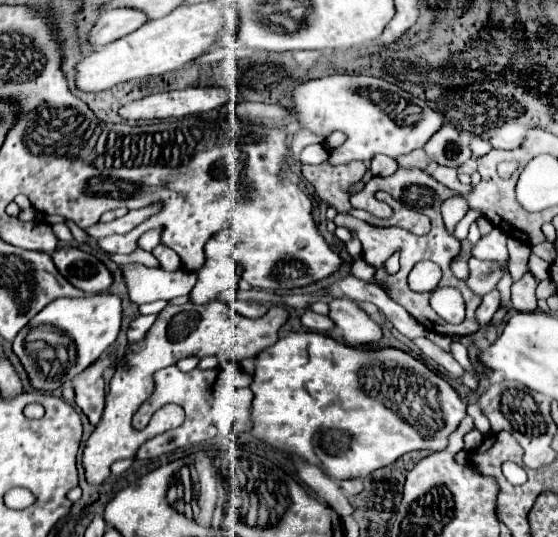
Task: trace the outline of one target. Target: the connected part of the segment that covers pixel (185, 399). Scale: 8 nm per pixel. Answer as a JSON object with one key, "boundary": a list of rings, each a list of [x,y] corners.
{"boundary":[[[166,367],[162,371],[158,371],[158,375],[154,377],[156,383],[158,383],[158,391],[154,391],[154,399],[150,399],[150,403],[144,403],[138,411],[136,411],[136,417],[134,417],[134,427],[136,429],[142,429],[148,425],[148,421],[152,419],[152,415],[168,405],[168,403],[176,403],[180,405],[184,411],[186,411],[186,419],[180,427],[172,429],[172,431],[166,431],[154,439],[150,439],[150,443],[144,443],[138,451],[138,459],[152,459],[152,457],[160,457],[164,453],[170,453],[178,447],[188,447],[188,445],[198,445],[210,437],[214,437],[212,433],[212,425],[210,419],[212,419],[212,411],[210,411],[210,369],[194,369],[194,371],[180,371],[178,367]]]}

